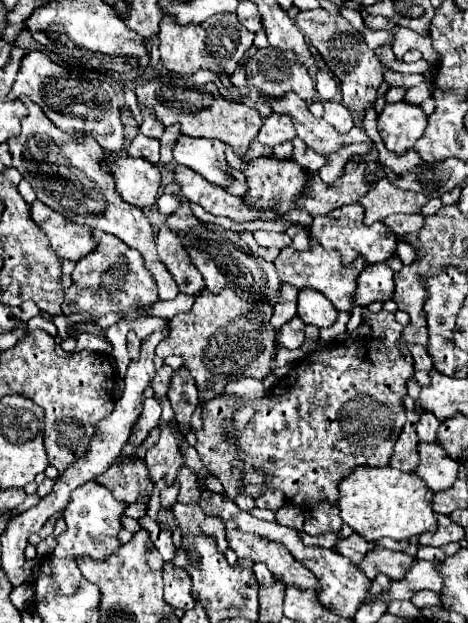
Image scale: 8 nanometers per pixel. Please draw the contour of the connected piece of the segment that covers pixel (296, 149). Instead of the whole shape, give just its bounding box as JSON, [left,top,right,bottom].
[291,138,325,172]

